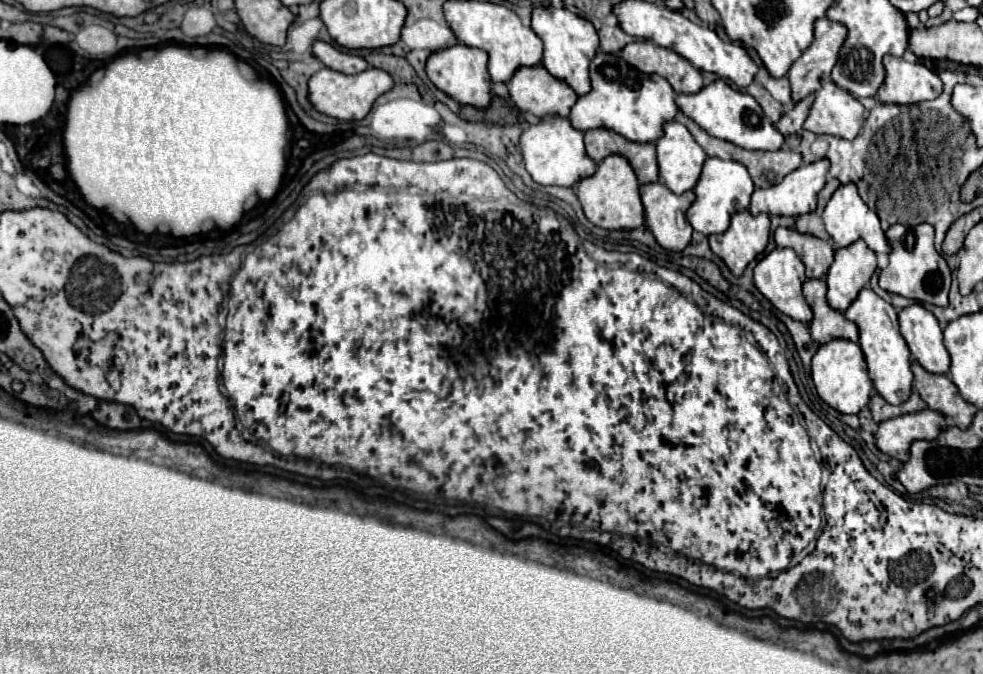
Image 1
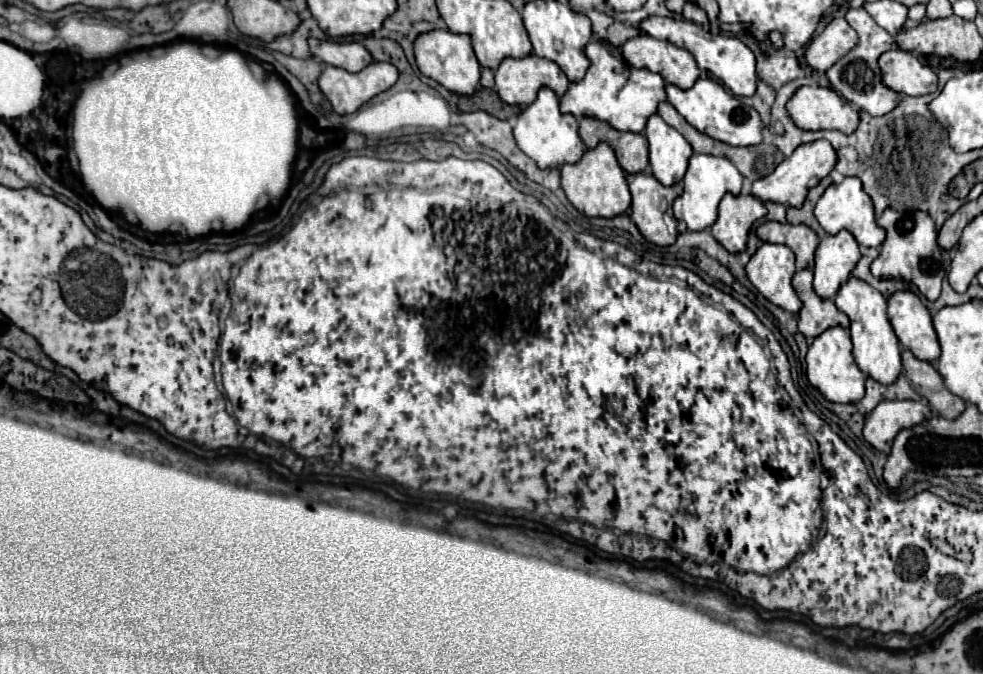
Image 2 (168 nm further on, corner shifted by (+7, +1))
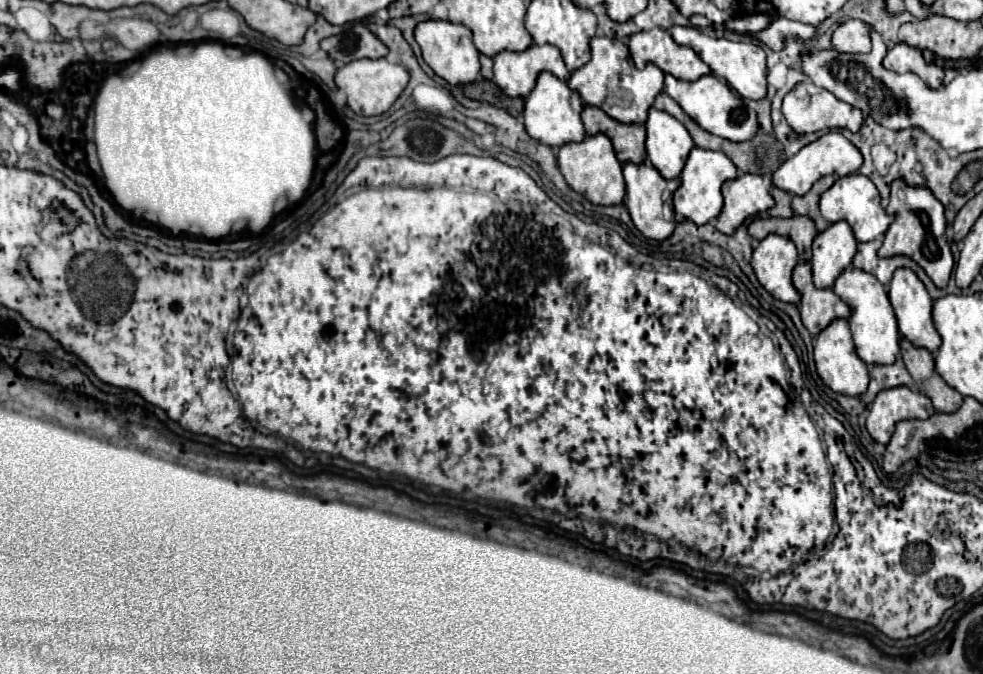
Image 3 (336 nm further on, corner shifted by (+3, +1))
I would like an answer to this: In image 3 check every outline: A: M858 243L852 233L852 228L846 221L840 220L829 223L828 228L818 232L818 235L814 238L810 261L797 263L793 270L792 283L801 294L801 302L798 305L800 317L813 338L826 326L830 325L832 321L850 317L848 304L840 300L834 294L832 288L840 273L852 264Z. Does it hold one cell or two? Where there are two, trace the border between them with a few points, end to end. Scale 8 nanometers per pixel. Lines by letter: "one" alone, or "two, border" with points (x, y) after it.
A: two, border (809, 262), (813, 284), (816, 287), (829, 287), (831, 289)

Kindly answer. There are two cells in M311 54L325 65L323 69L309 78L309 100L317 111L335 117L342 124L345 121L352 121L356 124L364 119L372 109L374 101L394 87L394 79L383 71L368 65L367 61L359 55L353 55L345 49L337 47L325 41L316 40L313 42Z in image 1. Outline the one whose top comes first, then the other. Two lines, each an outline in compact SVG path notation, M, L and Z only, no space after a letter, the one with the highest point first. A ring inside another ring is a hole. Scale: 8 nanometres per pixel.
M321 40L313 42L311 54L319 59L325 67L346 75L356 75L369 67L363 57L353 55L345 49L339 50L336 46Z
M369 66L368 69L356 75L346 75L329 67L323 67L309 78L309 100L315 109L324 115L335 117L342 124L345 124L345 121L352 121L352 124L356 124L369 114L374 101L380 95L390 91L393 85L393 77L383 69Z

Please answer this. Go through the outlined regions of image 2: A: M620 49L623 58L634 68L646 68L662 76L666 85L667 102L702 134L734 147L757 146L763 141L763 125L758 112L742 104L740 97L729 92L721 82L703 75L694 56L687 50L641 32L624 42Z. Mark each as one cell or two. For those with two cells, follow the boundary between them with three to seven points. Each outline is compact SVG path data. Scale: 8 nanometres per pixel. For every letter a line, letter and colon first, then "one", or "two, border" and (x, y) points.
A: two, border (703, 75), (688, 89), (681, 89), (671, 83), (666, 85)

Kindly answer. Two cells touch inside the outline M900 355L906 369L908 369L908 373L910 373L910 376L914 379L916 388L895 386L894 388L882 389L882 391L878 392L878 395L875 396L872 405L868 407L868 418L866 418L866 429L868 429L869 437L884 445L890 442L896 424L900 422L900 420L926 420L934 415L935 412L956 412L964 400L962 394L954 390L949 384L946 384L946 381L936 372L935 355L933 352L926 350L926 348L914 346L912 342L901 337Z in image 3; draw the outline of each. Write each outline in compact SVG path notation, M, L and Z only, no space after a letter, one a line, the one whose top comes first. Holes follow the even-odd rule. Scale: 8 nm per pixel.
M901 337L900 355L908 373L914 379L917 391L930 398L936 412L952 413L960 408L964 397L946 384L936 372L933 352L914 346L912 342Z
M895 386L882 389L868 407L866 429L869 437L886 445L894 434L897 422L909 419L926 420L935 412L930 398L916 388Z

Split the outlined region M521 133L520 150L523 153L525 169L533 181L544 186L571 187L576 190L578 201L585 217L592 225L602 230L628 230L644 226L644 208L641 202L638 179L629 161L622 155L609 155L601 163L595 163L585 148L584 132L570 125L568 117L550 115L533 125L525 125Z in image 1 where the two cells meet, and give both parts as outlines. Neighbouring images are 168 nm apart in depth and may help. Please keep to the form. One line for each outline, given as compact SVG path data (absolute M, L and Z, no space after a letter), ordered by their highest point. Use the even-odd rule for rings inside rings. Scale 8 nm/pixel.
M550 115L533 125L525 125L521 133L520 150L525 169L533 181L544 186L571 187L585 177L591 177L597 169L585 148L584 132L570 125L568 117Z
M609 155L601 163L591 177L577 181L574 186L578 201L583 207L585 217L592 225L602 230L628 230L644 226L644 208L641 202L638 179L629 161L622 155Z

